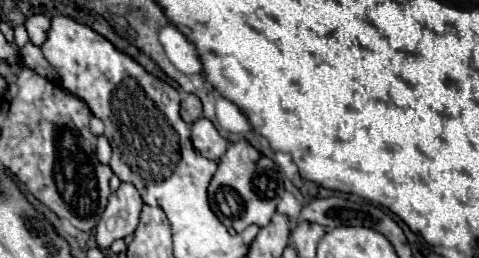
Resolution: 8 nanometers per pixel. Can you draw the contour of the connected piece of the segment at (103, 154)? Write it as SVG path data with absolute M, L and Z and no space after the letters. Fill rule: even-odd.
M99 136L99 142L97 142L97 158L101 160L101 164L107 164L111 160L111 146L107 142L105 136Z

